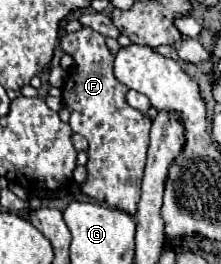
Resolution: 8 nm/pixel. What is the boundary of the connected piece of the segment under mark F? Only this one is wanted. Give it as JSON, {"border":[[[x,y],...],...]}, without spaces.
{"border":[[[80,29],[62,37],[62,49],[70,53],[76,61],[76,67],[70,69],[64,85],[62,99],[64,107],[70,111],[70,127],[74,133],[80,133],[88,139],[88,179],[82,183],[82,193],[106,203],[114,209],[120,209],[128,215],[136,213],[140,201],[140,183],[146,165],[148,133],[150,121],[136,109],[126,103],[126,91],[112,71],[114,55],[106,47],[106,39],[92,31]]]}

